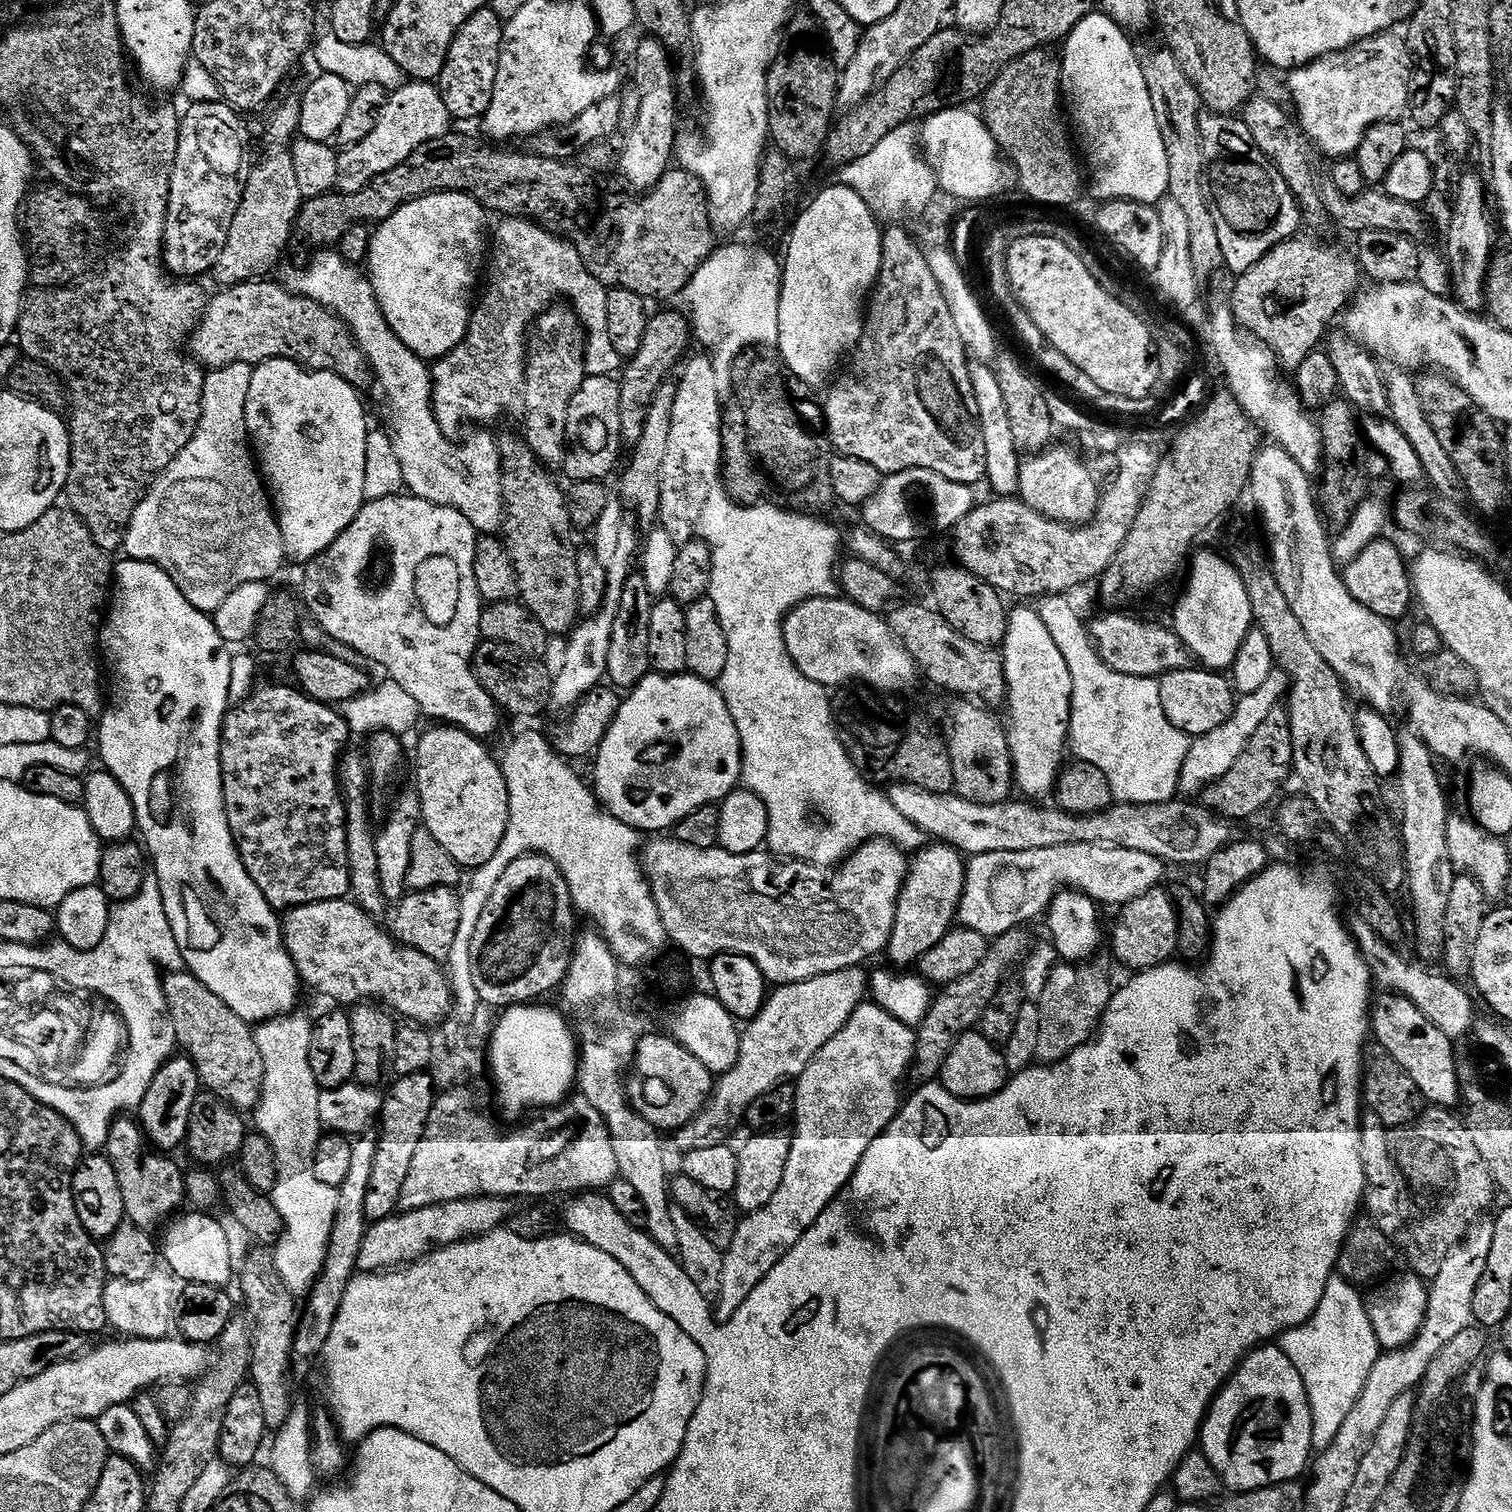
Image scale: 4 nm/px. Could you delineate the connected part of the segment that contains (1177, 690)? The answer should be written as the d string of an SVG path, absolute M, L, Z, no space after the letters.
M1200 666L1176 668L1159 677L1162 704L1173 725L1188 733L1192 738L1204 736L1207 732L1222 726L1236 708L1237 693L1227 675L1216 670L1205 670Z

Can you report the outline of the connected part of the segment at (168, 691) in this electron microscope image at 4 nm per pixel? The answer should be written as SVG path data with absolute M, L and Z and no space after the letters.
M121 559L114 568L114 587L110 592L110 603L100 629L99 647L103 659L112 667L112 676L116 679L116 692L120 697L109 703L104 709L104 715L98 720L98 740L100 736L100 756L104 759L103 767L119 780L133 800L136 811L136 828L139 835L144 835L147 855L151 867L156 867L154 878L161 886L162 898L165 900L166 914L169 915L170 926L177 940L179 955L184 960L191 973L214 992L240 1018L249 1022L272 1020L293 1011L296 999L300 996L302 981L300 972L296 969L288 947L284 945L284 929L277 909L273 908L264 896L262 890L254 882L246 870L236 848L236 839L232 836L228 815L224 809L224 783L220 769L220 735L224 732L224 717L230 708L229 694L231 682L231 662L233 653L230 645L223 640L222 634L216 629L213 617L206 612L200 612L189 602L185 589L178 583L177 577L169 569L150 560Z

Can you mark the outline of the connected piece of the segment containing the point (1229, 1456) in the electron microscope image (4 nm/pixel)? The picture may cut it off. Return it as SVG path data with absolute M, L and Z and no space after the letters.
M1261 1346L1240 1361L1227 1384L1216 1393L1216 1399L1204 1417L1202 1450L1210 1462L1214 1462L1229 1489L1249 1492L1271 1484L1299 1481L1304 1467L1309 1467L1314 1456L1312 1430L1311 1398L1296 1364L1280 1346Z

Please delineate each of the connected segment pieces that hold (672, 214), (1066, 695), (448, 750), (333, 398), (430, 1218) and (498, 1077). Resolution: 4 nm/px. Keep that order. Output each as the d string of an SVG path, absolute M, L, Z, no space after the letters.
M683 168L669 169L654 188L641 196L644 197L636 202L609 207L599 215L597 244L591 263L597 276L607 287L629 289L650 298L658 296L670 300L690 282L699 266L707 261L716 249L716 230L713 226L710 196L703 179Z
M1015 608L1011 609L1008 617L1008 634L1004 639L1002 645L1002 659L1004 662L1004 672L1008 678L1008 690L1006 693L1007 703L1010 702L1012 706L1012 724L1010 720L1010 731L1008 733L1008 745L1012 750L1012 765L1015 767L1015 787L1021 792L1024 791L1028 798L1036 798L1032 796L1048 796L1053 795L1054 789L1057 787L1058 781L1062 773L1062 765L1064 760L1064 748L1069 747L1069 728L1071 726L1071 712L1072 712L1072 676L1070 672L1070 666L1066 662L1066 658L1063 657L1062 650L1059 649L1057 642L1054 642L1054 638L1051 637L1050 630L1047 628L1045 622L1043 622L1037 609L1031 608Z
M432 726L420 740L416 748L416 784L415 791L420 794L422 806L422 824L428 832L442 842L446 854L457 860L464 870L475 870L489 862L498 851L506 834L507 820L510 814L510 802L506 778L503 777L501 761L496 761L488 753L483 739L471 736L465 728L459 726Z
M281 358L279 360L265 360L264 363L255 365L250 382L250 394L246 398L246 426L248 427L250 443L258 453L258 467L265 481L270 485L272 502L277 516L280 517L285 553L291 559L293 556L296 560L307 562L316 557L319 552L325 552L348 529L350 522L354 522L354 518L366 503L363 490L366 483L367 438L370 424L368 424L367 414L364 413L364 404L360 401L361 393L343 376L332 370L311 372L310 369L303 368L300 364L303 363L292 358Z
M472 1196L469 1200L435 1204L413 1212L401 1211L387 1216L385 1220L377 1220L369 1227L362 1242L356 1267L360 1272L395 1270L423 1260L446 1244L471 1240L473 1236L485 1236L487 1232L496 1231L509 1219L508 1204L507 1199L498 1196Z
M529 1002L505 1007L504 1017L495 1021L487 1044L486 1064L488 1068L492 1067L496 1100L508 1116L563 1104L578 1080L580 1049L577 1033L573 1025L572 1028L568 1025L569 1017L563 1011L560 1013L556 1008L543 1008L542 1005Z

